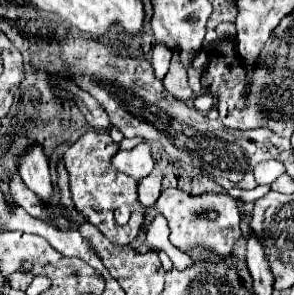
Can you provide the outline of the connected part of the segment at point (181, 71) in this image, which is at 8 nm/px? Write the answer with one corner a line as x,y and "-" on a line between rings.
175,50
172,54
170,69
164,77
164,87
168,93
176,97
190,97
190,89
186,83
186,69
179,60
179,51

